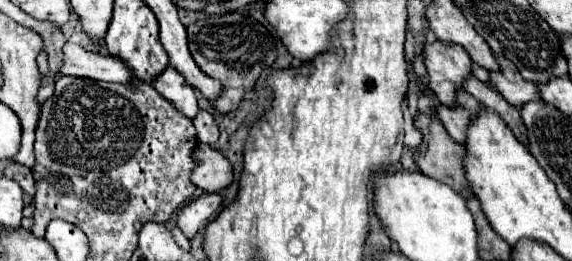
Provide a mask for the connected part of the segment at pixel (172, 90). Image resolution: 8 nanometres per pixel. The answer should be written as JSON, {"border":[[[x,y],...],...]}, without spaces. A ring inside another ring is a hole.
{"border":[[[167,67],[153,83],[153,87],[157,89],[157,93],[161,97],[165,97],[167,101],[171,101],[175,105],[175,109],[179,109],[185,117],[195,119],[199,107],[197,107],[197,97],[191,85],[187,85],[187,81],[181,77],[181,73],[177,73],[177,69]]]}

